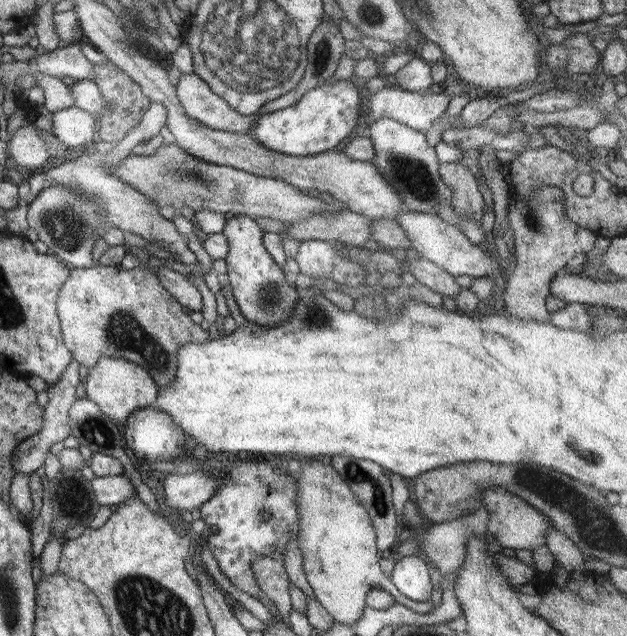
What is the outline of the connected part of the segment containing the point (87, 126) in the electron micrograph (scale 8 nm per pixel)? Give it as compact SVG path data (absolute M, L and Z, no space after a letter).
M72 106L55 111L51 120L51 133L70 151L79 152L84 143L95 140L96 117L79 107Z

